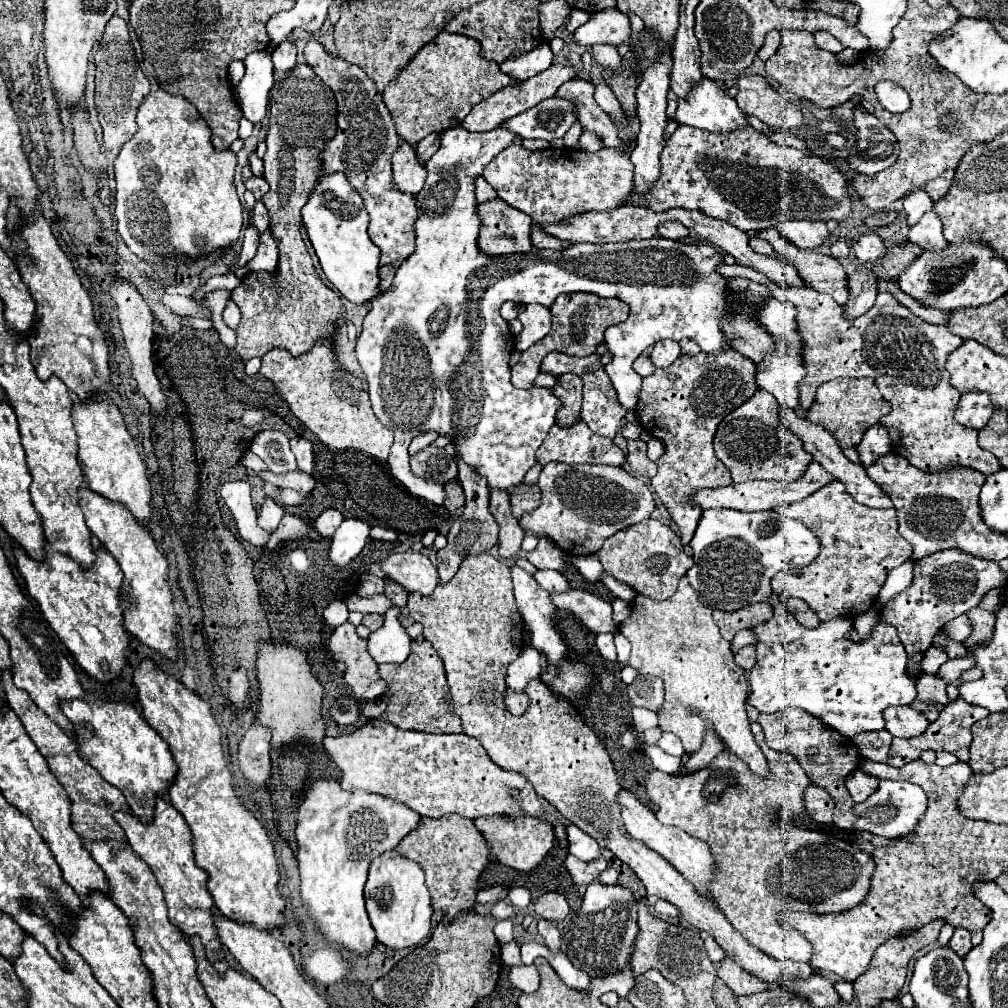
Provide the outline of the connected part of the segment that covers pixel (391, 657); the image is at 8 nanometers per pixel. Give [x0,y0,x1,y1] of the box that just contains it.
[369,611,411,663]

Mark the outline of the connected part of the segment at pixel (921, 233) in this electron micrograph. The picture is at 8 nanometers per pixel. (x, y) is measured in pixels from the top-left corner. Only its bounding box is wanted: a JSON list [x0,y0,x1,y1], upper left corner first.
[909,209,947,249]

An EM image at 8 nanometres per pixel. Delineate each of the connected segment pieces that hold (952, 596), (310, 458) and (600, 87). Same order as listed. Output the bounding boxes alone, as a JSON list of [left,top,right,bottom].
[[879,549,1007,681],[290,437,314,473],[595,81,627,125]]

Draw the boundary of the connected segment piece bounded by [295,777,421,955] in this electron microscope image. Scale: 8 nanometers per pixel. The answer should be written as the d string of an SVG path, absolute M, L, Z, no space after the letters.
M319 777L305 791L297 811L297 861L301 871L299 893L315 919L319 933L353 953L367 955L373 945L373 927L369 923L363 887L369 861L395 849L407 833L417 829L421 815L397 801L365 791L343 791L339 781Z

